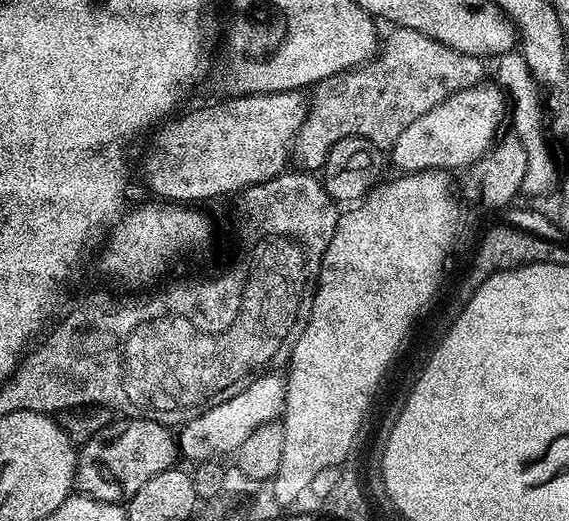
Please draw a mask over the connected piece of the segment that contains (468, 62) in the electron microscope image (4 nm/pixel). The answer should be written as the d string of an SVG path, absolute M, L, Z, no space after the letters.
M396 27L389 31L392 32L389 33L388 40L385 43L383 40L382 43L382 54L371 65L344 71L341 75L335 75L315 84L316 103L314 99L312 110L294 144L295 162L297 159L304 166L301 168L305 172L319 172L327 161L331 149L343 138L369 139L378 148L390 149L394 141L402 137L405 129L410 129L410 125L418 121L418 117L430 113L430 109L442 105L451 95L470 90L483 80L480 78L484 75L485 60L481 56L458 53L414 29Z

